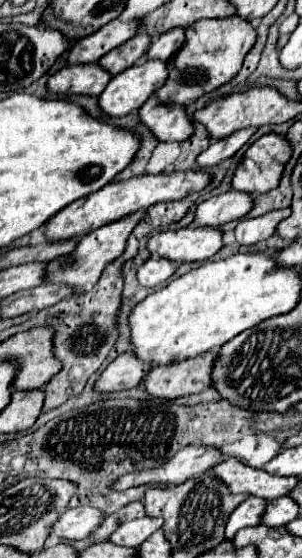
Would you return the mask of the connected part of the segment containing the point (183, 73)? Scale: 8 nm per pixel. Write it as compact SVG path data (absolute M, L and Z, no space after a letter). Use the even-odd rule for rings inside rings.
M240 17L228 19L202 19L186 29L186 41L182 49L168 61L168 79L154 93L162 103L178 103L186 105L188 101L196 101L206 93L228 83L238 75L242 61L250 47L256 41L256 31L250 21Z

